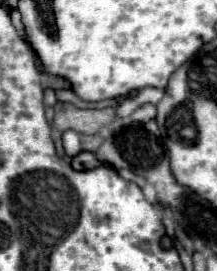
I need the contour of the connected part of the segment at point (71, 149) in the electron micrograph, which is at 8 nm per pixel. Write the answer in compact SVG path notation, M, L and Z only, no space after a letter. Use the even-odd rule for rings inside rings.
M67 130L63 134L63 148L67 152L67 156L77 156L81 152L81 144L79 144L79 134L75 130Z

